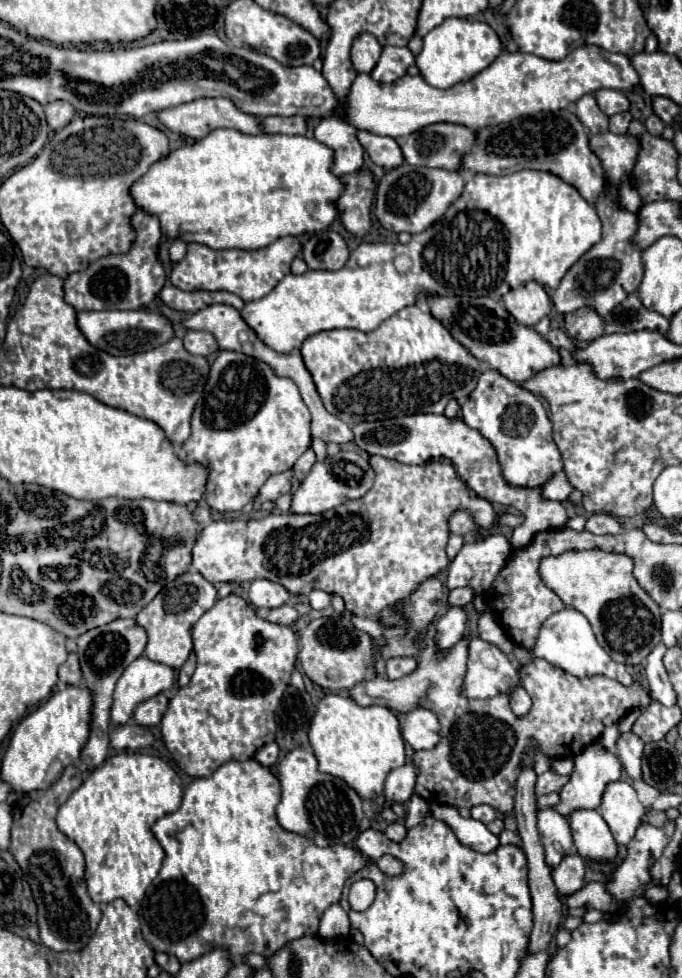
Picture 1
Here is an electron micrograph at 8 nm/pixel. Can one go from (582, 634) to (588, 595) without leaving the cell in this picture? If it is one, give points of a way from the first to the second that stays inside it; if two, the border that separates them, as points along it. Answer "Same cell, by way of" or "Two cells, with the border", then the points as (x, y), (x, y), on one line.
Two cells, with the border (565, 607), (581, 612), (588, 619), (598, 644), (608, 653), (608, 656), (620, 664), (625, 664), (629, 669)

